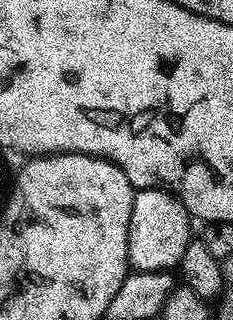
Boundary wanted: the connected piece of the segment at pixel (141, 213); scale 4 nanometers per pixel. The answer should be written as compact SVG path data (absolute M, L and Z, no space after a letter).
M152 188L138 191L133 200L133 216L129 216L129 248L127 260L132 271L174 271L185 256L185 248L193 240L193 219L174 194Z

